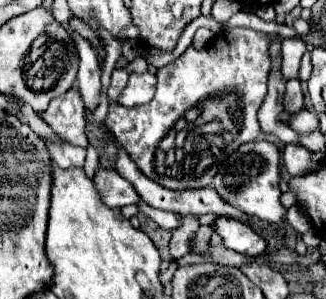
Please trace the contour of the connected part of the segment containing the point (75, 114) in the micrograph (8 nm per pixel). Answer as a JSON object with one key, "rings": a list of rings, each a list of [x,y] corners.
{"rings":[[[76,87],[50,101],[50,107],[42,113],[42,119],[70,145],[88,149],[88,139],[84,133],[84,105]]]}

